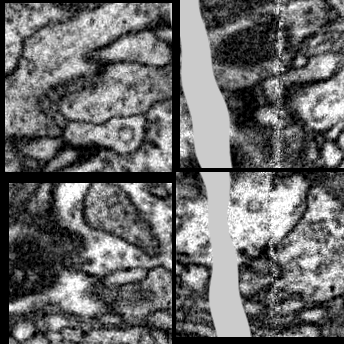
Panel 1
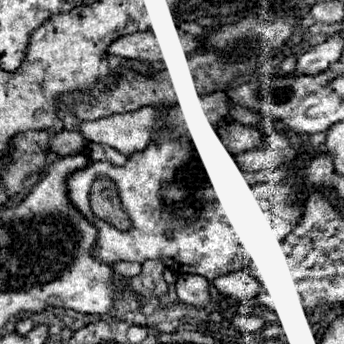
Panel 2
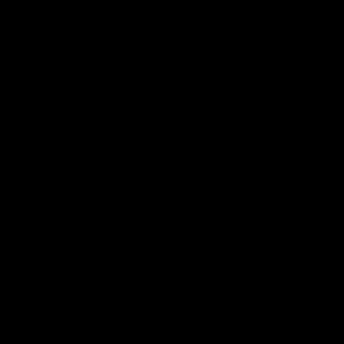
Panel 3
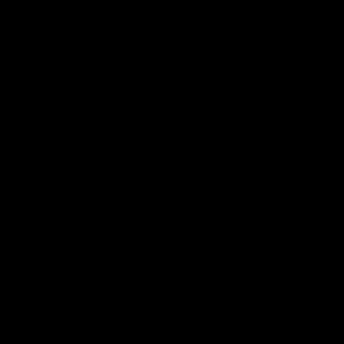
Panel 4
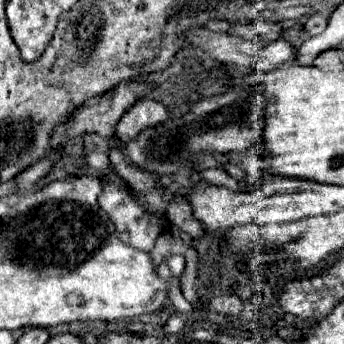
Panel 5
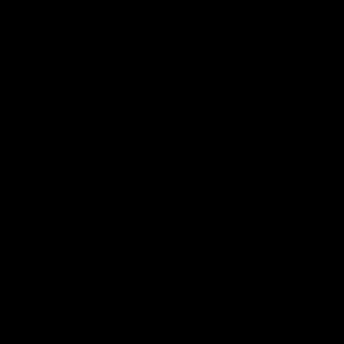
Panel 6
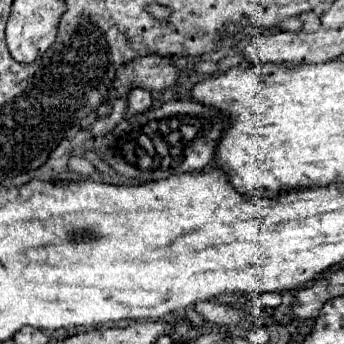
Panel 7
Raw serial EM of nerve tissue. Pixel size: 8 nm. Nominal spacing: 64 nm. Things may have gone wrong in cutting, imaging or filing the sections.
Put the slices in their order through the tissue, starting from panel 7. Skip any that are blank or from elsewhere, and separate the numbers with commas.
7, 5, 2, 1

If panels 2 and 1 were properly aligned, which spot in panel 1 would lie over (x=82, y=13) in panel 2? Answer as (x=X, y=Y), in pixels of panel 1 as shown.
(x=83, y=12)

